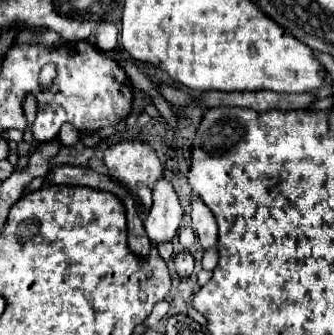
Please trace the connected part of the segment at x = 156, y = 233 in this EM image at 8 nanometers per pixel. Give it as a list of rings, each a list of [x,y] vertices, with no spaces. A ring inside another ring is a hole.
[[[161,177],[153,187],[153,207],[145,217],[145,231],[153,243],[171,241],[181,225],[183,207],[169,179]]]

